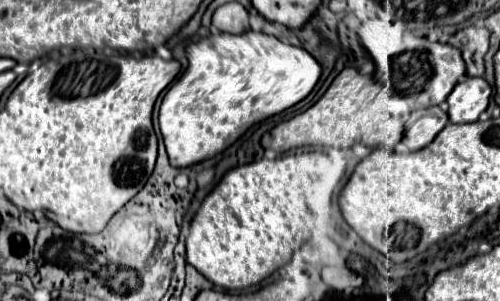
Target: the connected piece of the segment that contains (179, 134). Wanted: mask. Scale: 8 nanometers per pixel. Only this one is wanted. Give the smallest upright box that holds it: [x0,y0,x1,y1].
[159,29,321,167]

